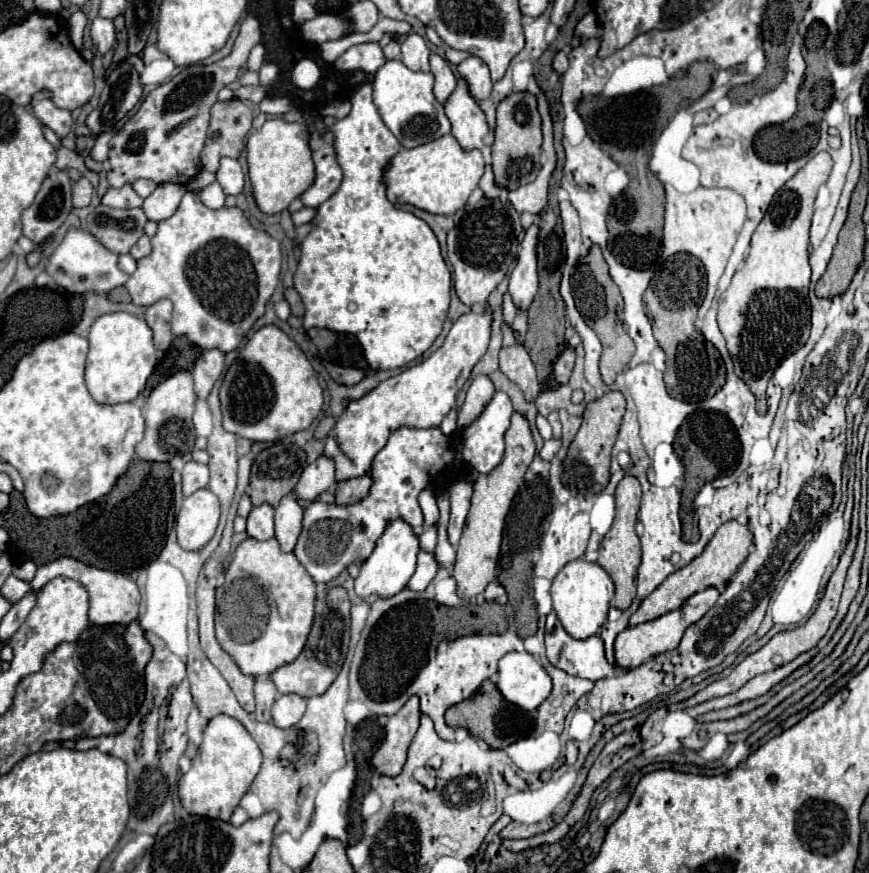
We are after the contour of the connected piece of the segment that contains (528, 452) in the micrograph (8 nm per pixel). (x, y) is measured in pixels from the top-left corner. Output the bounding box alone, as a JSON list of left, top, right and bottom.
[453,412,535,600]

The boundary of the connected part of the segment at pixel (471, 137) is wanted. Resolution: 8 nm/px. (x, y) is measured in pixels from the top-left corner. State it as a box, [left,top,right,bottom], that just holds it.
[445,78,487,148]

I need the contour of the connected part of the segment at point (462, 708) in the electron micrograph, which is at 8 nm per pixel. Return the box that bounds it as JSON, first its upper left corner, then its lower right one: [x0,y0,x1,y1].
[445,680,511,748]

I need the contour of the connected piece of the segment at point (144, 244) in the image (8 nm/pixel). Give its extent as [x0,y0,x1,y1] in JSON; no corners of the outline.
[131,236,151,260]

